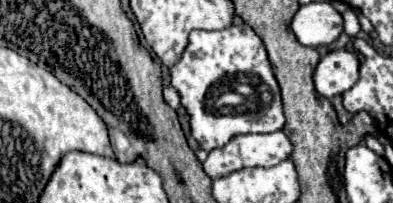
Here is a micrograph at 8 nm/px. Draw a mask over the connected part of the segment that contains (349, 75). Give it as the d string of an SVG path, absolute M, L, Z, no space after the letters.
M336 49L324 55L314 71L316 91L324 97L342 95L358 81L358 53L348 49Z

